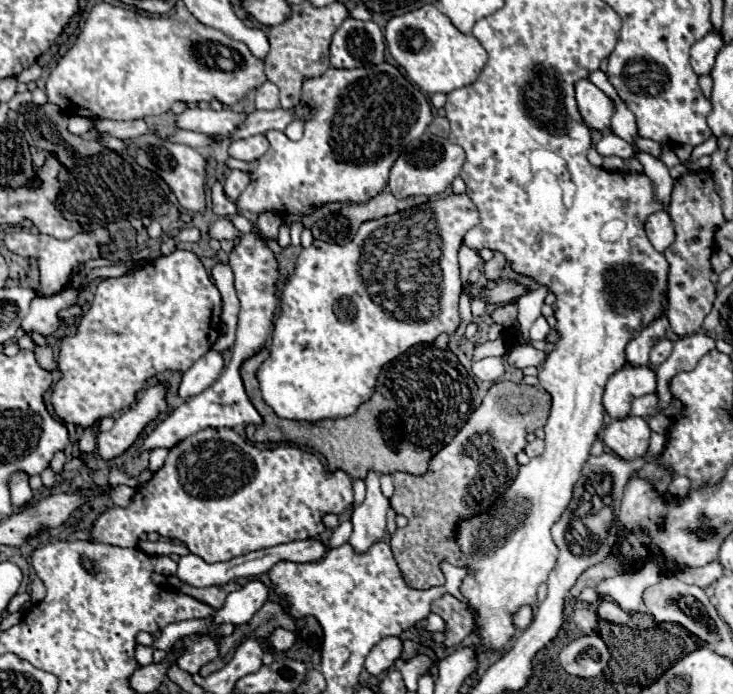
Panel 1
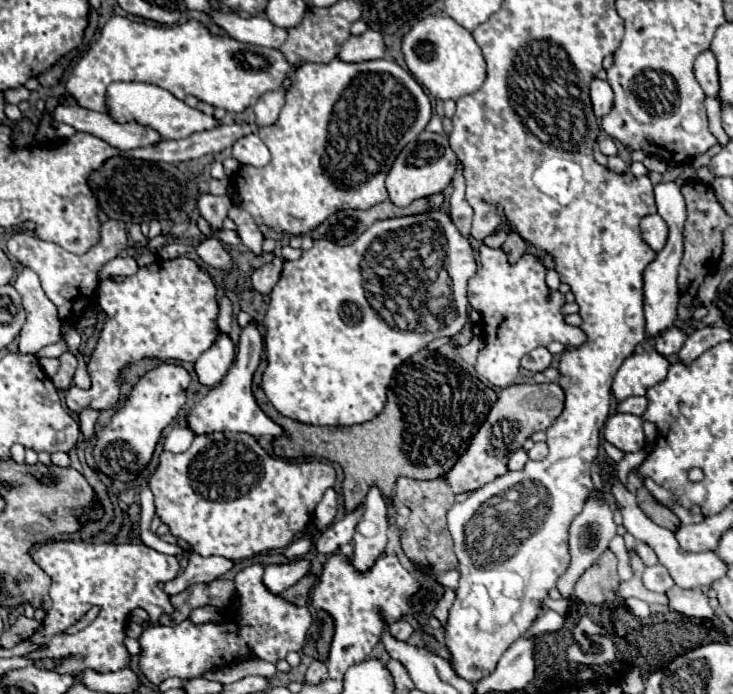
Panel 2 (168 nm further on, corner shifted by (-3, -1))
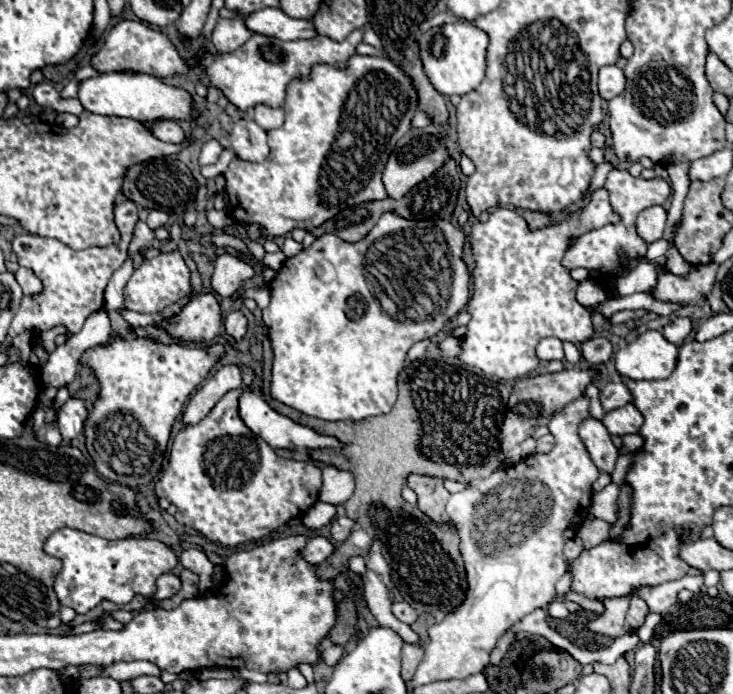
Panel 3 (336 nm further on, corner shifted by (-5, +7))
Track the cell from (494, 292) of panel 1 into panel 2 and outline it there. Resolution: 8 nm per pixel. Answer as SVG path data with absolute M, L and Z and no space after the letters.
M482 245L478 249L480 253L480 269L478 273L468 281L468 301L474 309L478 309L482 313L484 319L484 331L486 331L486 347L478 353L478 361L476 361L476 371L486 377L492 385L496 387L508 387L514 383L518 369L520 369L520 359L536 349L536 347L544 347L552 341L562 343L564 347L578 347L586 341L586 335L582 333L582 329L578 327L570 327L564 323L564 317L560 313L560 307L564 305L564 295L560 291L554 291L550 295L550 289L546 287L546 267L534 257L534 255L524 255L518 263L510 265L506 261L506 255L502 249L490 249L486 245Z

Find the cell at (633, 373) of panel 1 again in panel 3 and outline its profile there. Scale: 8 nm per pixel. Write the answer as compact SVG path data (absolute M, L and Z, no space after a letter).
M648 329L614 357L620 375L630 379L666 379L678 359L678 347L666 341L660 331Z

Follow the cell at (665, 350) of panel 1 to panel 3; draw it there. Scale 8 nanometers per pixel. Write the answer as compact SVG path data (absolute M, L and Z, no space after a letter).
M672 317L672 321L662 329L662 333L670 343L680 347L692 333L692 321L688 317Z

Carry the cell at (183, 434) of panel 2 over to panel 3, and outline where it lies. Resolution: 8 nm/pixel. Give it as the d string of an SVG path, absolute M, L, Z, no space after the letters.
M224 365L220 367L212 377L204 381L204 385L192 395L192 399L186 405L186 411L182 415L184 425L198 423L202 417L208 415L208 411L216 405L216 401L228 393L230 389L242 387L242 373L238 365Z

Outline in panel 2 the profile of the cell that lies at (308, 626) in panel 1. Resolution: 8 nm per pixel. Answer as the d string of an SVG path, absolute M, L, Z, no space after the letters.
M316 611L314 613L314 625L310 629L304 653L308 657L312 657L312 659L326 661L328 659L328 649L330 649L332 635L334 635L332 617L326 611Z

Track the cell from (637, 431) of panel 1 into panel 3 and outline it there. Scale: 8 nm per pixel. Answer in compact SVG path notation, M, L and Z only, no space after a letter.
M624 405L618 409L612 409L604 415L602 423L606 425L606 429L610 431L610 435L628 435L628 433L638 433L638 429L644 423L642 413L632 405Z

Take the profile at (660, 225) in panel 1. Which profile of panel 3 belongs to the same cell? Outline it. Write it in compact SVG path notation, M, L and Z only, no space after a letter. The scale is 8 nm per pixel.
M648 207L638 215L638 235L646 241L658 241L662 239L664 227L666 227L666 211L662 207Z

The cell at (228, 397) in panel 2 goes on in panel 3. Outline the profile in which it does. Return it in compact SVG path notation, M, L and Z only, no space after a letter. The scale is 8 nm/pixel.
M250 389L240 397L240 417L258 437L268 441L268 445L272 445L272 449L308 449L308 451L312 451L312 449L322 449L322 447L332 447L332 449L342 449L344 447L344 443L340 439L330 437L330 435L320 435L314 429L308 429L308 427L304 427L300 423L294 423L292 419L276 413L260 397L260 393L256 389Z

